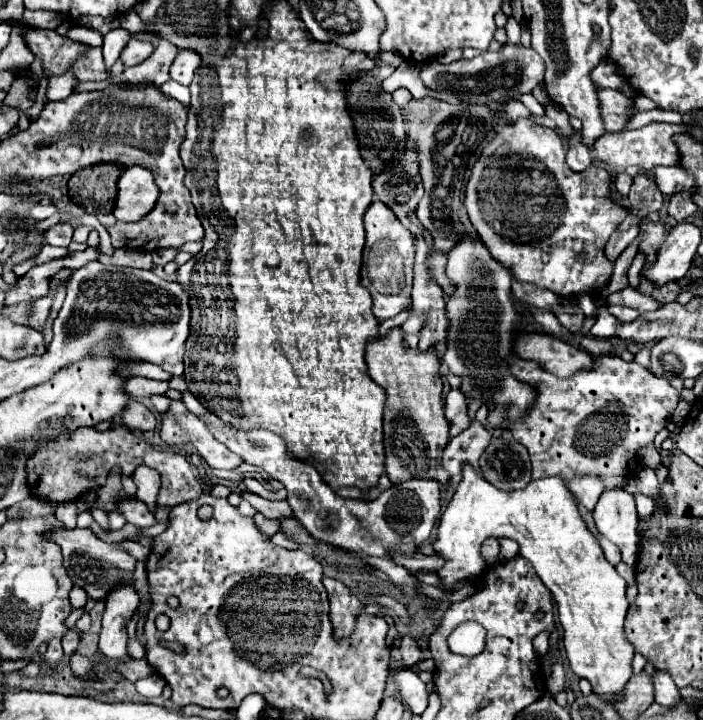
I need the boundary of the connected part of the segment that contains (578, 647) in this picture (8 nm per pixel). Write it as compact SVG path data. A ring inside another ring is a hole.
M464 463L462 481L458 483L456 493L440 519L438 537L434 541L436 553L446 559L446 565L438 571L446 587L454 585L460 579L474 579L482 573L484 559L480 557L480 545L488 537L510 537L518 543L520 555L524 555L532 563L536 575L550 589L554 601L558 603L558 615L564 627L564 649L570 661L570 669L578 677L586 677L592 683L592 691L602 695L602 699L610 703L616 701L622 695L624 685L632 677L630 663L634 657L634 647L624 637L624 617L628 611L626 581L616 573L614 565L606 561L604 551L598 539L588 531L586 521L580 515L576 497L566 487L566 481L562 477L544 477L532 479L520 491L500 491L484 479L482 471L478 471L470 463Z

